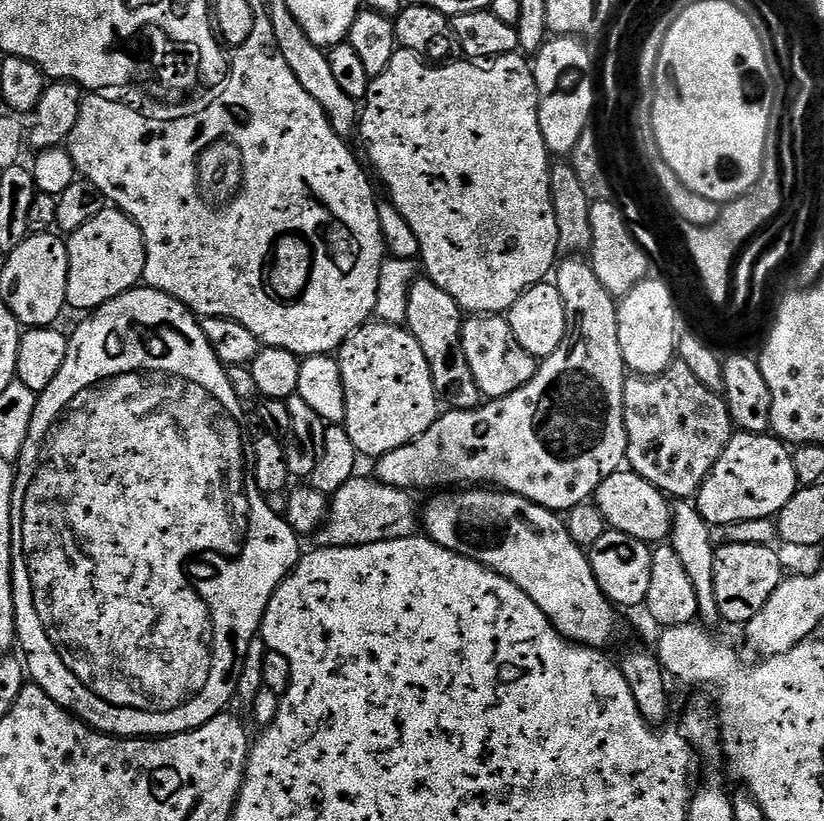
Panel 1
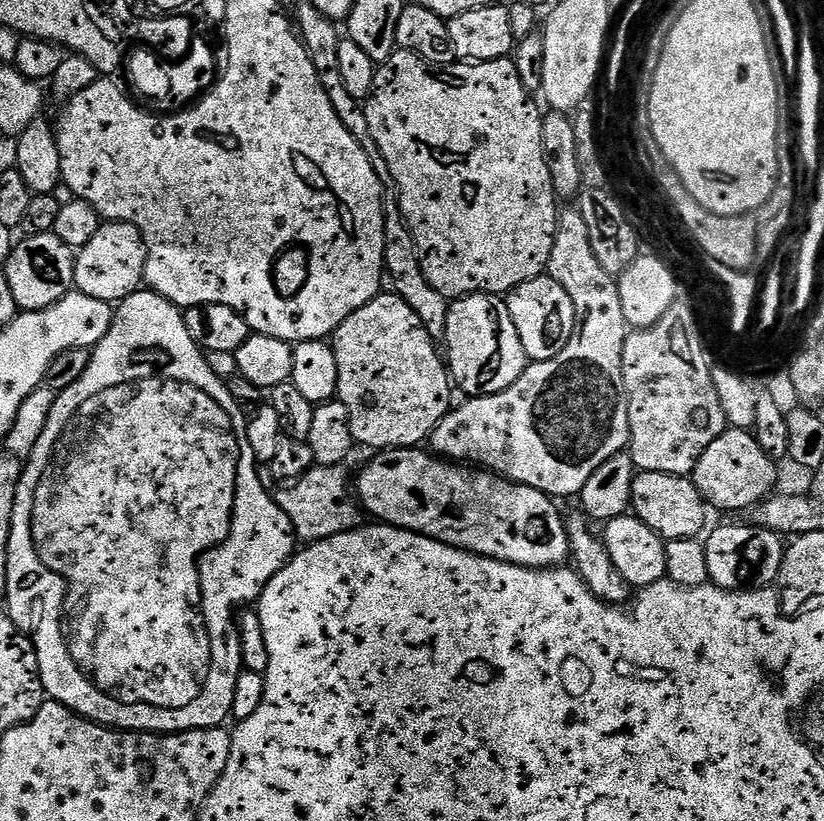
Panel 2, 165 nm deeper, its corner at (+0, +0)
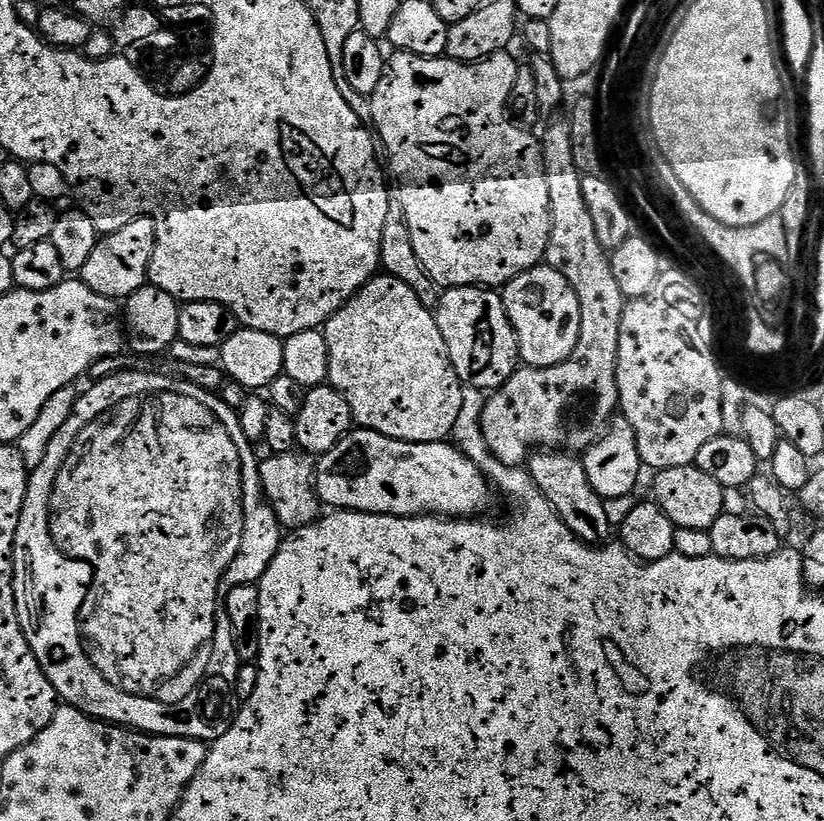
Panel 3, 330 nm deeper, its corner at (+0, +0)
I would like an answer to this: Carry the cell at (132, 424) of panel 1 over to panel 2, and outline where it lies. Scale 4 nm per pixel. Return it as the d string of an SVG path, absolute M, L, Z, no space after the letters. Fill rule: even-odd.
M138 290L115 305L110 330L106 330L106 338L91 349L86 370L66 389L56 392L42 434L34 450L23 461L24 473L18 482L18 494L14 494L6 562L6 611L22 635L30 638L38 654L38 670L45 693L92 724L117 732L175 734L218 728L229 723L234 706L234 689L238 686L241 672L245 671L238 620L234 614L245 606L255 605L270 578L274 578L274 574L278 574L278 570L282 570L294 555L290 518L286 518L283 510L276 505L275 495L271 491L268 493L267 486L260 481L256 461L246 458L246 440L242 433L247 429L249 417L246 412L244 416L243 411L241 403L227 390L225 381L210 370L204 349L198 347L194 338L190 338L183 311L151 290ZM33 506L36 507L35 534L41 543L40 560L36 552L31 552L28 537L28 512L32 512ZM223 540L224 544L220 544ZM208 549L209 552L200 560L199 572L196 562ZM44 566L52 573L44 572ZM63 579L68 583L68 640L64 637L61 620L66 592ZM87 675L93 681L88 680Z

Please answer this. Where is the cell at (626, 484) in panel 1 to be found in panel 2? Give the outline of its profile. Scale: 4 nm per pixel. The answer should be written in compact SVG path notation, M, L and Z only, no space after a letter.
M640 472L632 482L631 511L665 542L694 540L701 535L700 531L705 531L706 505L702 494L687 476Z

